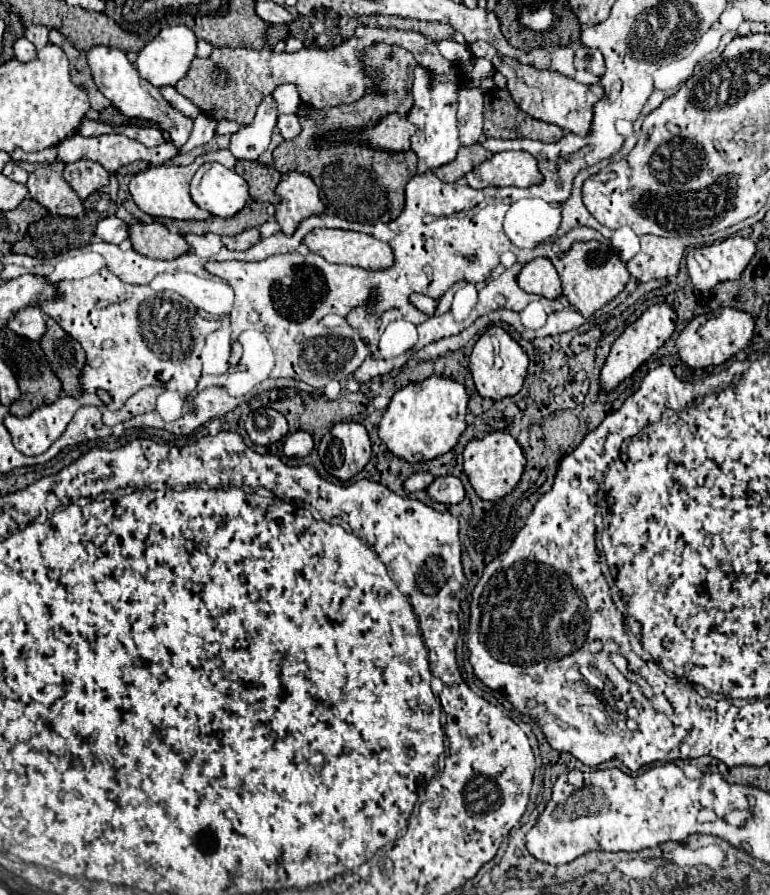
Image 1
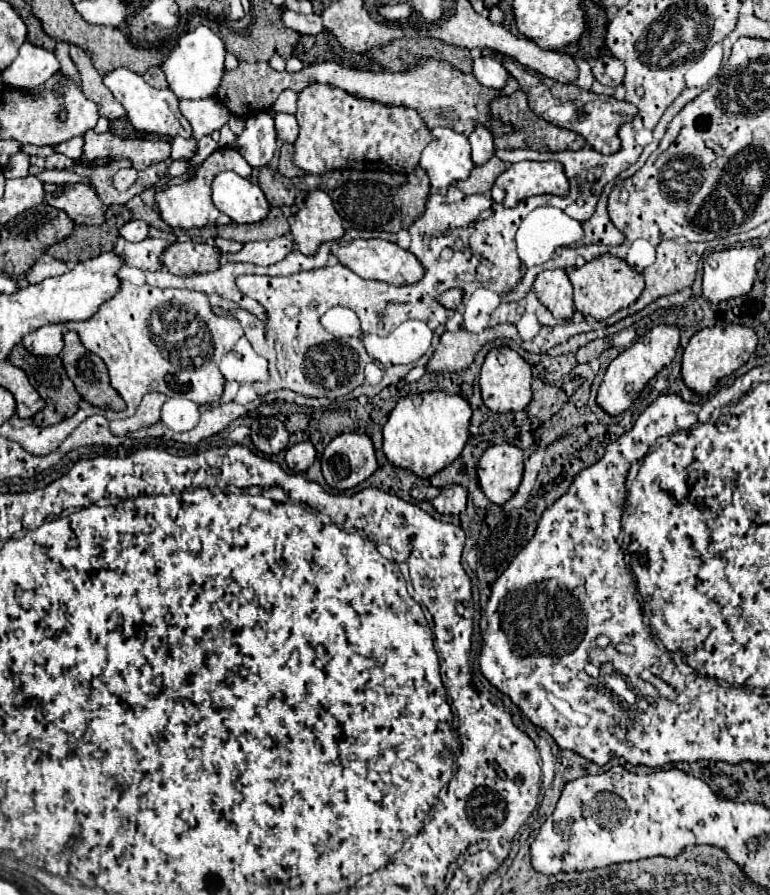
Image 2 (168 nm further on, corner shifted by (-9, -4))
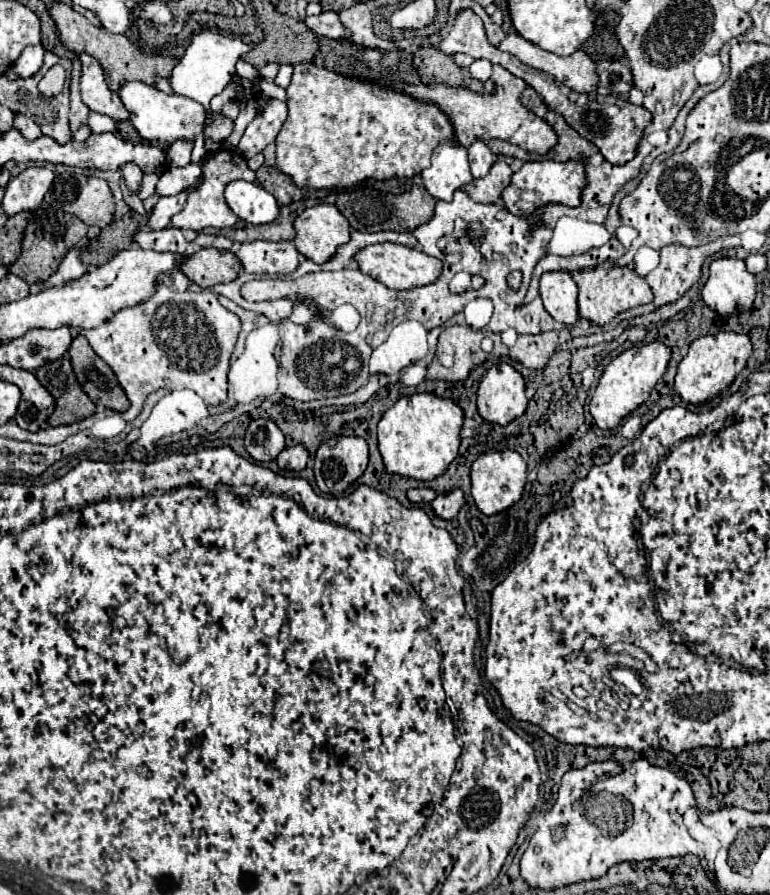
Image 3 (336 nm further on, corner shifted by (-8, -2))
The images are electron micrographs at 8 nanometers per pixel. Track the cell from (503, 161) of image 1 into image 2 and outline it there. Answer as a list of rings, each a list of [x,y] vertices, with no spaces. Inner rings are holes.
[[[519,161],[509,165],[507,171],[503,171],[493,187],[491,187],[491,197],[497,203],[505,203],[507,207],[515,207],[519,201],[531,197],[531,195],[541,195],[541,193],[553,193],[553,195],[567,195],[569,191],[569,181],[563,173],[563,165],[557,161]]]

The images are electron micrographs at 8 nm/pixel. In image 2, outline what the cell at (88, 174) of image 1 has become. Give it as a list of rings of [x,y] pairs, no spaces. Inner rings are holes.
[[[133,167],[131,169],[119,169],[113,177],[113,185],[117,191],[127,191],[135,183],[135,179],[137,179],[137,169],[133,169]]]

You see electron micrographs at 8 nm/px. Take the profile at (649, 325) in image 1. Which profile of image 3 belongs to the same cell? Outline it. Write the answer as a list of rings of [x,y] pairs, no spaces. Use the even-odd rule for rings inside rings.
[[[656,341],[648,345],[632,347],[620,353],[616,359],[612,359],[612,363],[604,369],[590,401],[590,415],[594,423],[604,431],[618,427],[618,423],[626,415],[630,415],[648,399],[656,383],[662,379],[668,361],[670,361],[670,349],[664,343],[656,343]]]

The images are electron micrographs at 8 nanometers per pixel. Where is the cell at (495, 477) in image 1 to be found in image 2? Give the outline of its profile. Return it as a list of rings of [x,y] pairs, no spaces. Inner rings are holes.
[[[511,443],[489,447],[477,465],[479,487],[491,503],[503,505],[523,477],[523,451]]]

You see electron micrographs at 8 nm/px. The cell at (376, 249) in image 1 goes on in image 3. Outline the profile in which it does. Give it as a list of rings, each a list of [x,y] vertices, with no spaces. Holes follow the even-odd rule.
[[[378,243],[362,249],[356,255],[356,261],[360,265],[360,271],[370,275],[372,279],[384,283],[390,289],[414,289],[414,287],[424,287],[428,283],[434,283],[438,275],[442,273],[442,261],[436,257],[430,257],[418,249],[406,247],[406,245],[396,245],[396,243]]]

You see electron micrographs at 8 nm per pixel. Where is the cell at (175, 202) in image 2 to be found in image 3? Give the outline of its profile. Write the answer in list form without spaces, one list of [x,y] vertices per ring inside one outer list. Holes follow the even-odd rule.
[[[220,149],[220,151],[216,151],[214,155],[206,157],[206,161],[202,163],[202,171],[204,171],[204,183],[202,183],[202,187],[194,189],[194,191],[188,195],[186,207],[184,207],[176,217],[172,217],[172,227],[202,231],[202,229],[208,229],[208,227],[214,227],[214,229],[232,227],[232,225],[238,221],[238,217],[234,215],[234,211],[228,207],[228,203],[226,203],[226,199],[224,199],[224,187],[226,187],[230,181],[236,181],[236,179],[254,181],[254,171],[248,169],[246,159],[244,159],[238,151]]]

